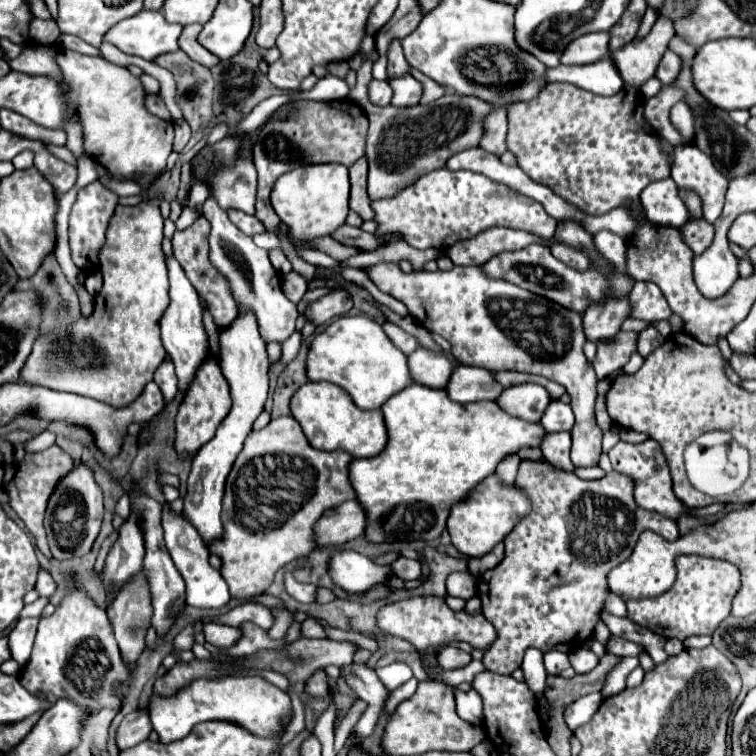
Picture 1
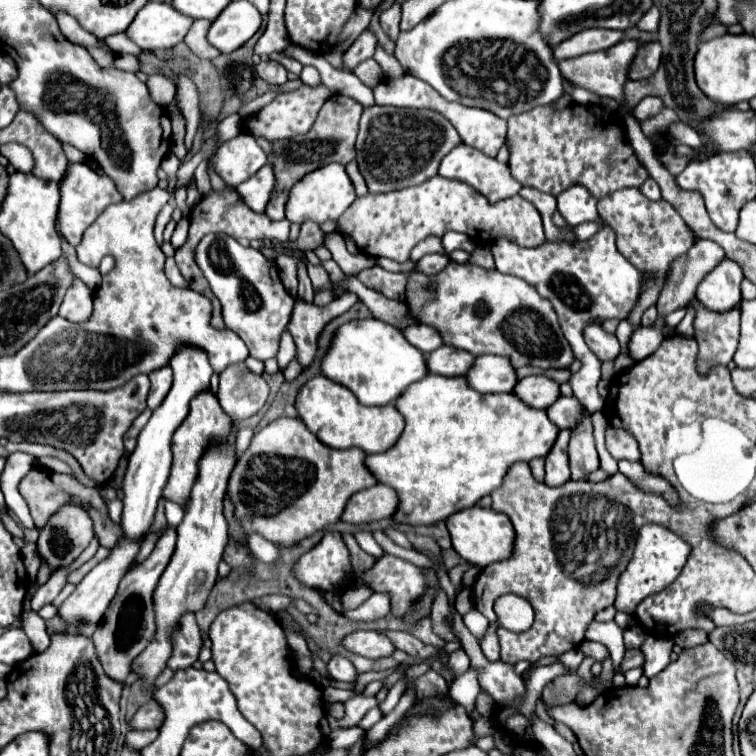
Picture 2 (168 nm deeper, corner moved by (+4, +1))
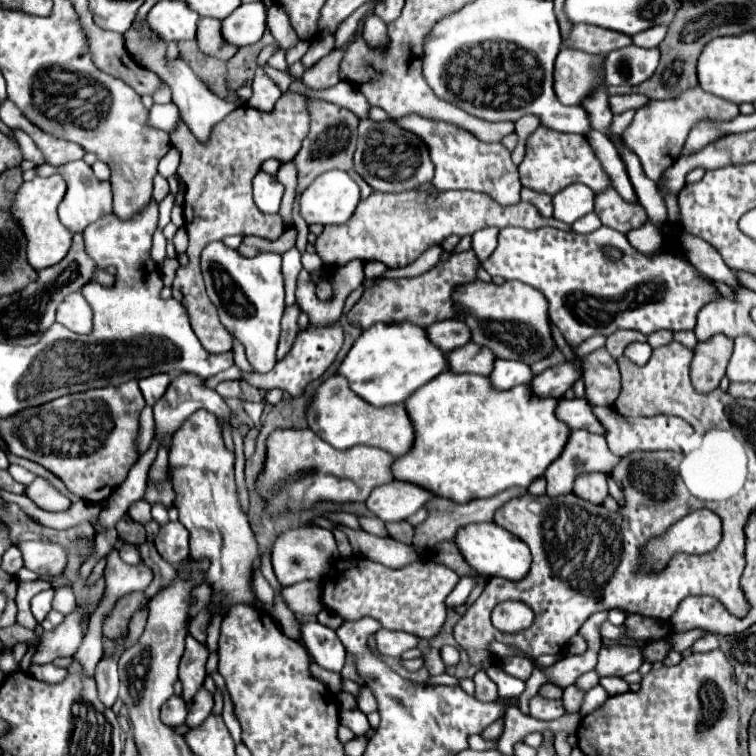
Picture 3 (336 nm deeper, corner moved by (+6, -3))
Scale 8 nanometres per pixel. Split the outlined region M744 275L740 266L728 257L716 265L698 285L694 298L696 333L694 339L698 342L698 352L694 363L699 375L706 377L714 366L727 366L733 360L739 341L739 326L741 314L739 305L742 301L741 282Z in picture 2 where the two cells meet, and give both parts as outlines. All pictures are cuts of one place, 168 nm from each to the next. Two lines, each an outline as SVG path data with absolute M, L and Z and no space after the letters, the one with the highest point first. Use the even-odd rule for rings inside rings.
M728 257L716 265L698 285L694 300L701 301L713 314L732 311L742 301L741 282L744 275L740 266Z
M694 300L695 307L695 322L694 328L696 333L694 339L698 342L698 352L694 363L694 368L697 369L699 375L706 377L714 366L727 366L730 360L733 360L736 353L739 341L739 326L741 324L741 314L739 307L732 311L713 314L712 311L707 311L701 301Z

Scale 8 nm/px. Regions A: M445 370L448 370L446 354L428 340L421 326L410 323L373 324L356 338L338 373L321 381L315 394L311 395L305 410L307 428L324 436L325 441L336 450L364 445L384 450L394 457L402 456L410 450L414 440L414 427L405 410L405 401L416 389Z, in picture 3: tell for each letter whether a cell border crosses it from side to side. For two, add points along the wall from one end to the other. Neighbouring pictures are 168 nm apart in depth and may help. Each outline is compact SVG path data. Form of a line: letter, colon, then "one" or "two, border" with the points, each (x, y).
A: two, border (337, 374), (347, 381), (355, 393), (373, 405), (404, 403)

